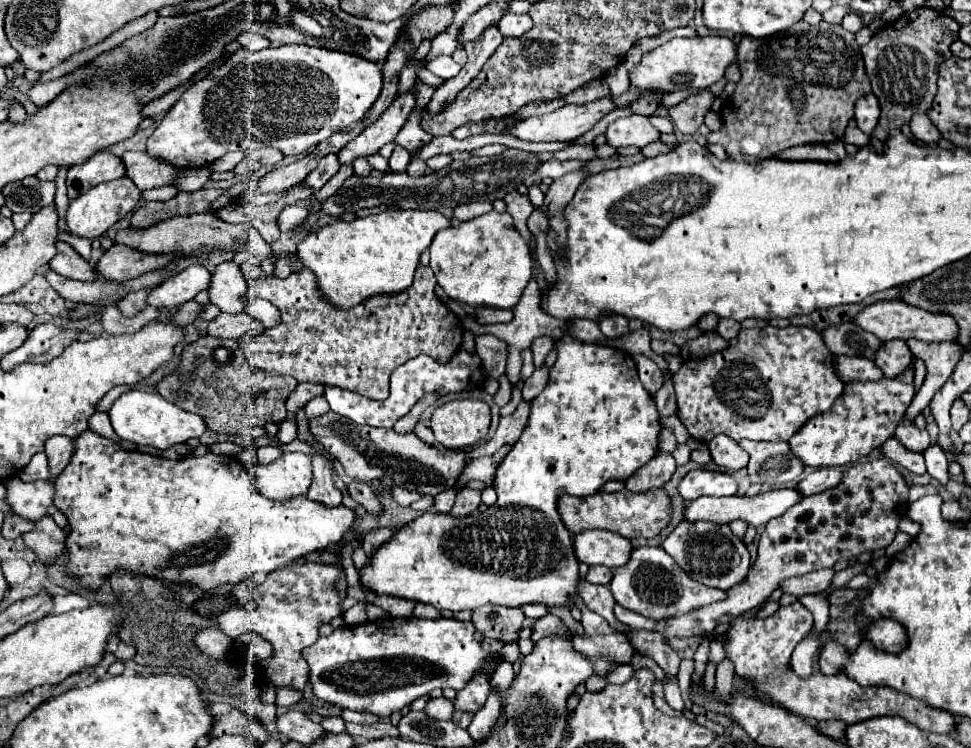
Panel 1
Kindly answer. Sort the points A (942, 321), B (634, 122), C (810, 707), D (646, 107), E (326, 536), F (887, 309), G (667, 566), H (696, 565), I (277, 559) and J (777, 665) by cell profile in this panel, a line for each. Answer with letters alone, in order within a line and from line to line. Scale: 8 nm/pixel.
A F
B
C J
D
E I
G
H

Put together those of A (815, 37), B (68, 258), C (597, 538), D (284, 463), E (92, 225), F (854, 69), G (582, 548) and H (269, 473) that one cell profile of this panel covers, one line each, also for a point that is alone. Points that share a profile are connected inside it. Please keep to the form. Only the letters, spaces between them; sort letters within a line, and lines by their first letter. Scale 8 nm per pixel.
A F
B
C G
D H
E

